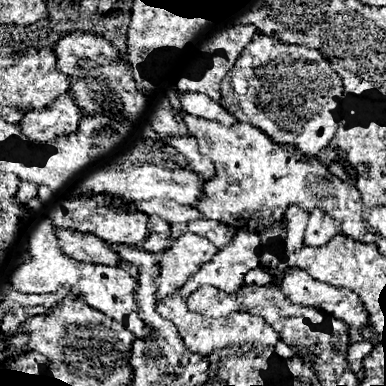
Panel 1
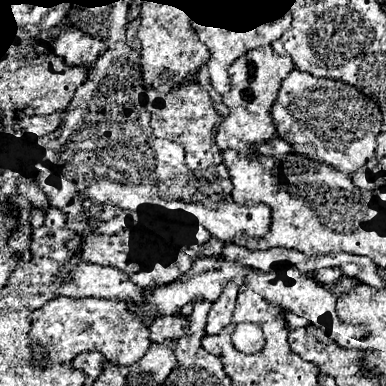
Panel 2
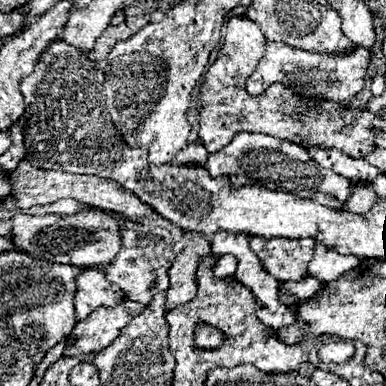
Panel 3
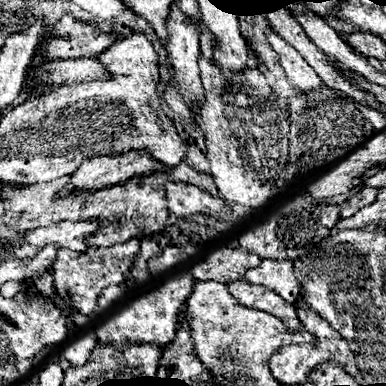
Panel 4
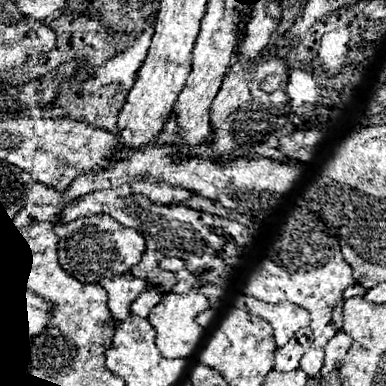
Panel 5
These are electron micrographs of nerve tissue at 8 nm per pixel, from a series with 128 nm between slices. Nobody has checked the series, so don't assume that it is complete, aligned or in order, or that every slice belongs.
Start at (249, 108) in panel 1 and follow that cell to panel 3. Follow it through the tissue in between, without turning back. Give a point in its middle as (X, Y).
(321, 76)

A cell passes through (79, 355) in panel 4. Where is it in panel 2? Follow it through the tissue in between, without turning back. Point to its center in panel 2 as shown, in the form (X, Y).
(276, 372)

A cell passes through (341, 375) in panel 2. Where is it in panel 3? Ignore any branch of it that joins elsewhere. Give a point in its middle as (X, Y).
(305, 289)

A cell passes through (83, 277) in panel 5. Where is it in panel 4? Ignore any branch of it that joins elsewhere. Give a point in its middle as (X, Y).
(285, 229)

